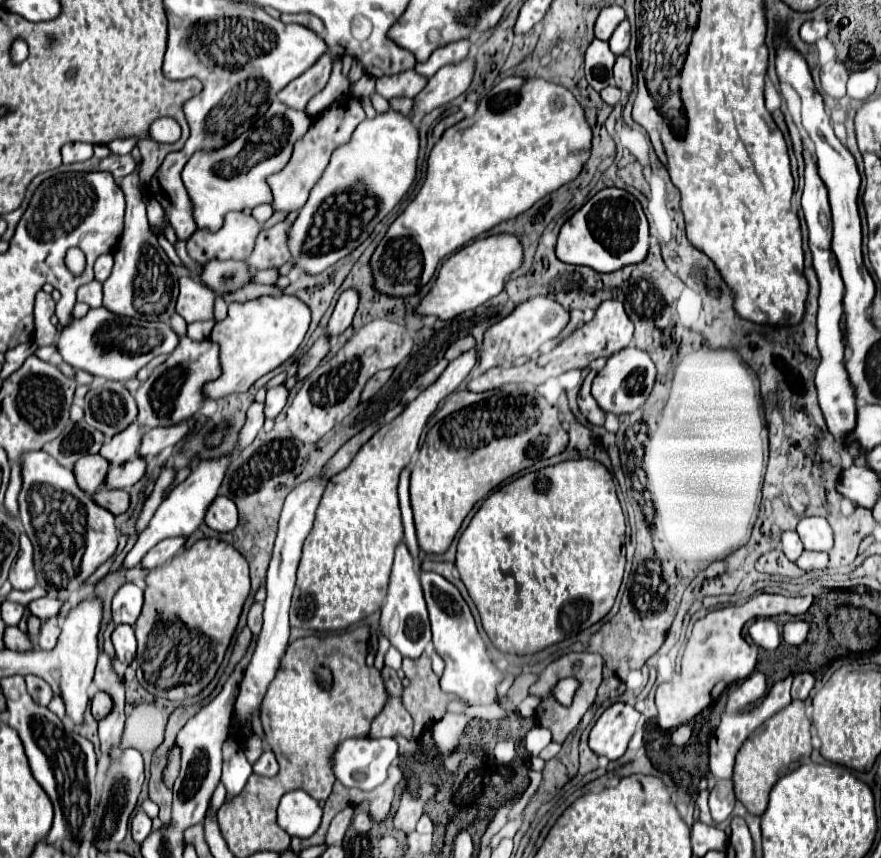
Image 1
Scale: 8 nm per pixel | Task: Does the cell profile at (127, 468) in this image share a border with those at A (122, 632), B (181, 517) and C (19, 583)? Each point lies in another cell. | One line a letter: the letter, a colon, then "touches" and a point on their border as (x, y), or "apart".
A: apart
B: apart
C: apart

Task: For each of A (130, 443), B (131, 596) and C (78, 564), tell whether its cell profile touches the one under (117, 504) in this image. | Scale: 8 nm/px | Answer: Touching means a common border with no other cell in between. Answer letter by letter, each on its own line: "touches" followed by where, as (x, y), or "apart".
A: apart
B: apart
C: touches (102, 506)

